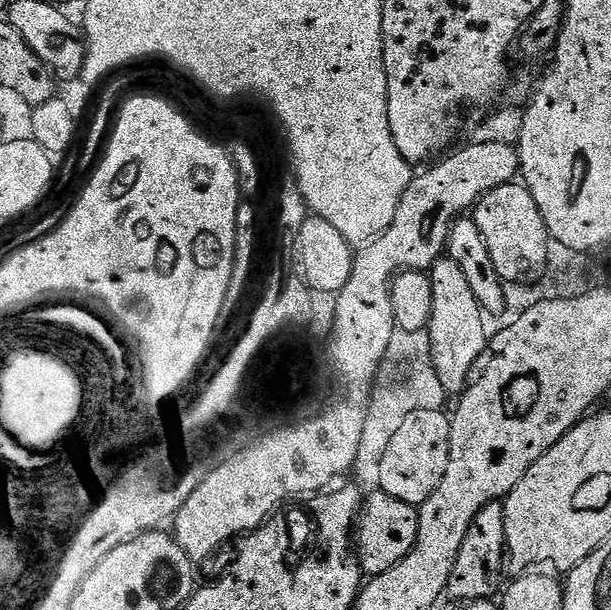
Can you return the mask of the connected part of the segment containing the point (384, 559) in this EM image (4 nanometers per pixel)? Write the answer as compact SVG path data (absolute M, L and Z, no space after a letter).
M374 490L371 496L367 495L358 509L356 517L356 531L352 536L352 547L358 557L358 563L362 565L363 573L367 577L384 574L384 570L392 570L396 562L408 558L412 546L416 546L416 534L418 533L418 508L408 502L400 502L392 498L392 494L381 490Z

